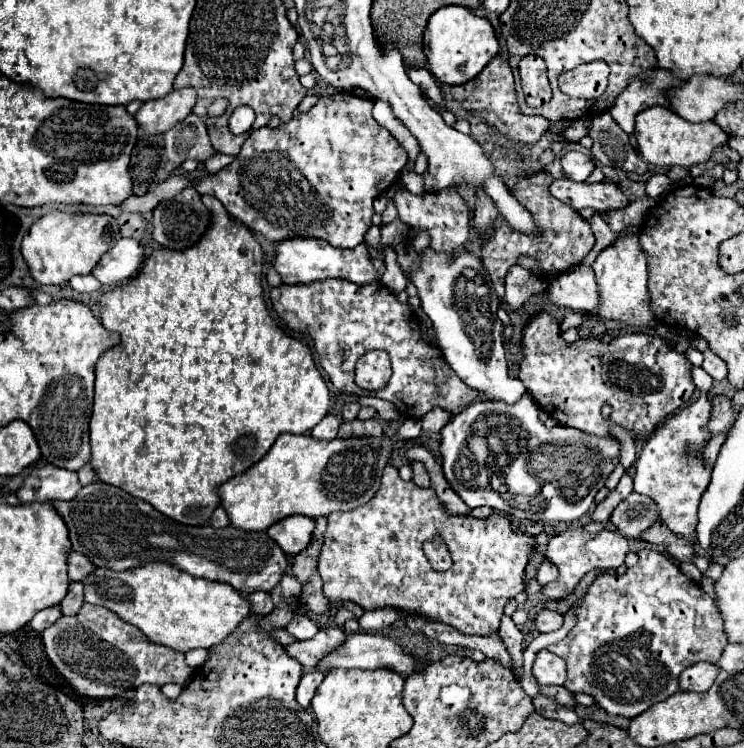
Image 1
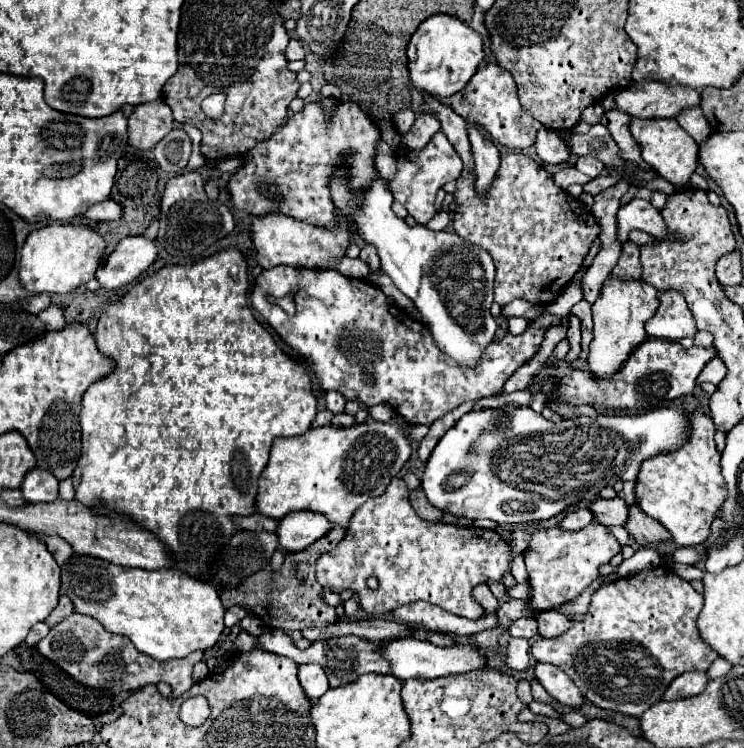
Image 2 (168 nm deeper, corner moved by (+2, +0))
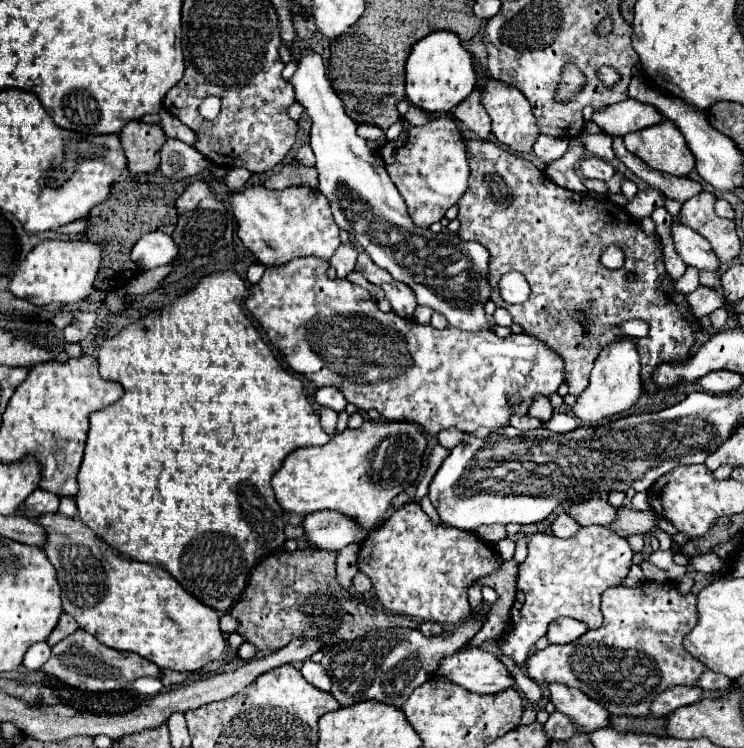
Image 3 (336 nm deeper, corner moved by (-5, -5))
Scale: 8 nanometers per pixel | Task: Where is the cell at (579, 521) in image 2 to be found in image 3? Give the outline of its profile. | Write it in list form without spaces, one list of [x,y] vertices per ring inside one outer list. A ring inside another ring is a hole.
[[[560,514],[556,516],[554,524],[552,524],[552,534],[560,536],[560,538],[570,538],[580,530],[580,524],[570,516],[570,514]]]

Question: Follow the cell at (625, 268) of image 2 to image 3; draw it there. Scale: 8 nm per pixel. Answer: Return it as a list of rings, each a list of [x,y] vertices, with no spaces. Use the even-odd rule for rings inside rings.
[[[468,140],[468,142],[466,142],[466,148],[468,148],[468,162],[470,162],[470,174],[472,174],[472,176],[470,176],[470,182],[468,182],[468,190],[466,190],[464,196],[458,200],[458,208],[460,208],[460,210],[458,210],[458,220],[460,220],[458,238],[460,238],[460,240],[474,240],[474,242],[480,242],[484,248],[488,248],[488,252],[490,252],[490,256],[492,256],[492,278],[490,278],[490,280],[492,280],[492,288],[494,288],[494,292],[492,292],[492,302],[494,302],[496,306],[500,306],[500,308],[506,308],[506,310],[512,314],[514,322],[520,324],[520,326],[524,328],[526,334],[538,336],[538,338],[544,340],[548,346],[552,346],[556,352],[560,352],[560,356],[564,356],[566,382],[570,384],[570,394],[574,394],[574,396],[578,396],[578,394],[582,394],[582,392],[586,390],[586,386],[588,386],[588,376],[590,376],[592,364],[594,364],[594,360],[596,360],[600,348],[604,348],[604,344],[608,344],[608,340],[612,340],[612,338],[616,338],[616,336],[624,336],[624,334],[620,332],[620,328],[616,328],[616,326],[618,326],[620,322],[624,322],[624,320],[630,320],[630,318],[646,320],[646,322],[650,324],[648,336],[646,336],[646,338],[636,338],[636,344],[640,344],[640,356],[642,356],[642,372],[640,372],[640,374],[642,374],[644,390],[656,392],[656,386],[650,382],[650,376],[652,376],[654,368],[656,368],[660,362],[664,362],[664,360],[682,360],[684,356],[688,356],[688,350],[690,350],[690,346],[694,344],[694,332],[700,328],[698,320],[688,312],[686,298],[684,298],[684,296],[674,296],[674,280],[668,276],[668,272],[666,272],[666,268],[664,268],[662,252],[660,252],[660,248],[658,248],[658,242],[652,240],[650,236],[646,236],[646,234],[640,230],[640,224],[638,224],[636,220],[632,220],[630,214],[628,214],[624,208],[612,204],[610,200],[606,200],[606,202],[604,202],[604,200],[594,200],[594,198],[590,198],[588,194],[578,194],[578,192],[560,188],[558,184],[554,184],[554,182],[542,178],[544,174],[540,172],[540,168],[538,168],[534,162],[530,162],[530,160],[526,160],[526,158],[520,158],[520,156],[516,156],[516,154],[510,154],[508,150],[502,150],[502,148],[500,148],[498,144],[494,144],[494,142]],[[610,244],[616,244],[616,246],[622,248],[622,252],[624,252],[624,266],[622,266],[622,268],[610,270],[610,268],[606,268],[606,266],[600,264],[600,254],[602,254],[602,250],[604,250],[606,246],[610,246]],[[510,270],[516,270],[516,272],[524,274],[524,278],[528,280],[528,284],[530,284],[530,288],[532,288],[530,298],[528,298],[526,302],[522,302],[522,304],[508,304],[508,302],[502,300],[502,296],[500,296],[500,292],[498,292],[498,280],[500,280],[506,272],[510,272]],[[628,272],[634,272],[634,274],[636,274],[636,282],[628,282],[628,280],[626,280],[626,274],[628,274]]]

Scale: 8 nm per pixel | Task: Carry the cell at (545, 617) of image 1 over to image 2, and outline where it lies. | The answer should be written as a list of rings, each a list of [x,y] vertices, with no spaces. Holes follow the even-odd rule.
[[[543,611],[537,615],[541,637],[559,637],[571,627],[571,619],[557,611]]]

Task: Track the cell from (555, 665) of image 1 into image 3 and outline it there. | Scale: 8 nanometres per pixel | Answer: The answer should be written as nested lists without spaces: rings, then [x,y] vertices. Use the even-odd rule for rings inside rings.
[[[548,684],[550,688],[550,702],[556,706],[558,712],[572,718],[586,730],[596,730],[608,726],[608,712],[600,708],[594,700],[590,700],[584,692],[576,688],[568,688],[564,684]]]

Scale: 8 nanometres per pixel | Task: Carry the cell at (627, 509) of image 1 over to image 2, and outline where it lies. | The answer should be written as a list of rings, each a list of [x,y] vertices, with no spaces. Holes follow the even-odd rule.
[[[615,497],[615,499],[595,499],[595,503],[587,503],[587,507],[589,507],[589,511],[593,511],[593,517],[599,523],[607,525],[607,527],[625,525],[627,515],[629,515],[627,503],[621,497]]]

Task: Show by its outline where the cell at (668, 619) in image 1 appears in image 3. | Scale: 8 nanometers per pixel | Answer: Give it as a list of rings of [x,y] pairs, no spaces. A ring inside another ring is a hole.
[[[644,582],[642,586],[636,586],[636,588],[626,588],[626,586],[614,586],[614,588],[608,588],[604,594],[602,594],[602,614],[604,614],[604,622],[598,630],[588,630],[584,636],[580,636],[578,640],[570,642],[570,644],[550,644],[546,646],[544,650],[536,650],[530,658],[528,658],[528,664],[526,664],[526,674],[536,680],[536,682],[560,682],[560,684],[566,684],[566,686],[572,686],[572,688],[578,688],[582,690],[586,696],[590,696],[594,702],[602,704],[610,714],[616,714],[616,716],[648,716],[650,714],[650,706],[654,702],[656,696],[660,696],[662,692],[666,692],[668,688],[674,688],[674,686],[696,686],[698,680],[700,680],[700,674],[706,670],[706,666],[696,660],[692,654],[688,654],[688,650],[684,648],[684,636],[694,628],[694,624],[698,622],[698,596],[688,592],[688,594],[682,594],[674,582]]]

